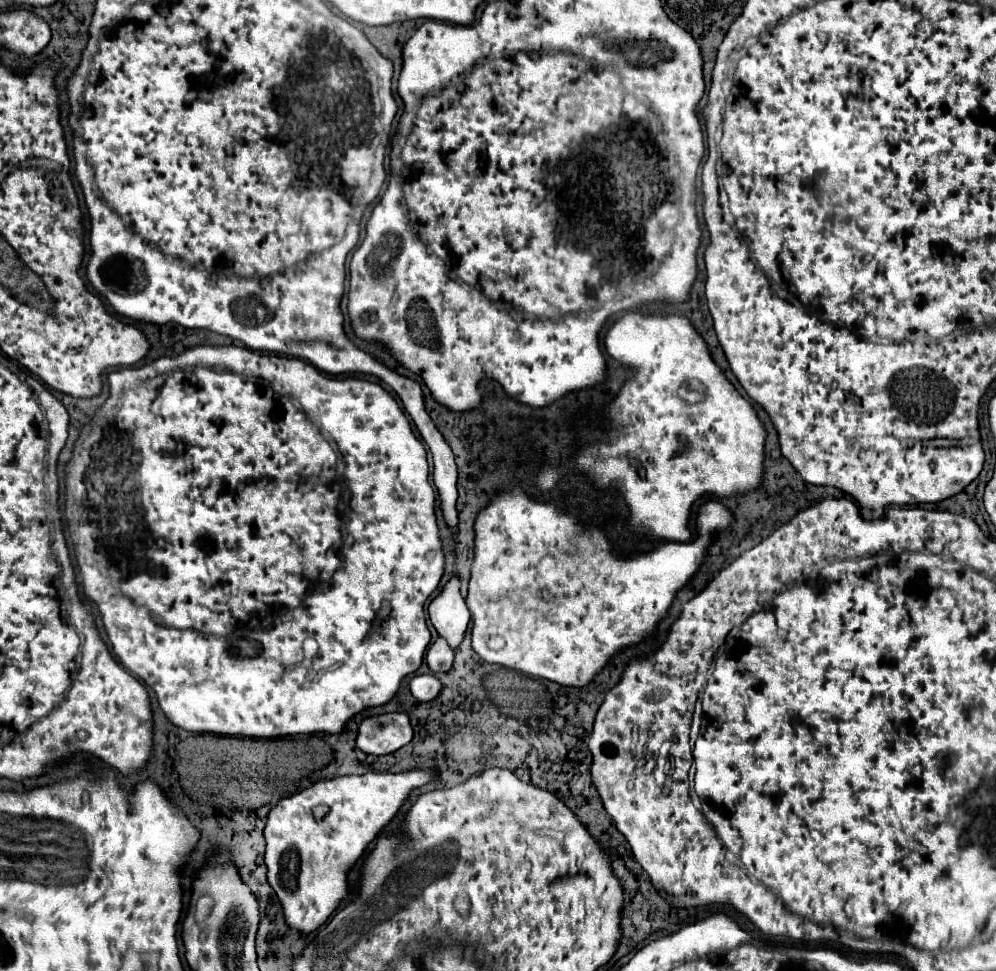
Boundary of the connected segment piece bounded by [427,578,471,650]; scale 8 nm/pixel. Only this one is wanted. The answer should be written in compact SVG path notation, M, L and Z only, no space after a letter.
M459 578L449 580L441 590L441 594L435 600L431 600L427 610L429 610L429 620L439 632L439 636L443 636L447 644L453 650L457 650L459 644L463 642L465 630L471 620L465 600L459 594Z

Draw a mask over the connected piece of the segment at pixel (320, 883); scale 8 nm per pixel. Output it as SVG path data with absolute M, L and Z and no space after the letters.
M409 770L401 774L363 774L321 780L307 790L283 798L267 816L265 824L265 864L269 868L269 884L279 896L287 924L301 932L317 930L347 894L347 870L353 866L367 846L377 838L383 826L397 814L413 788L431 780L431 770Z

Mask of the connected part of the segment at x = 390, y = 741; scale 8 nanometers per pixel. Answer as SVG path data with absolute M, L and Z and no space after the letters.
M395 712L395 714L365 718L359 724L357 746L365 754L383 756L397 752L399 748L409 744L411 738L413 738L413 730L407 714Z

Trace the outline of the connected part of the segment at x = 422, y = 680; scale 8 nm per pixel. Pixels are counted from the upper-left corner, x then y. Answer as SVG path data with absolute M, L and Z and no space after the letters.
M423 674L423 676L413 676L411 678L411 694L419 702L429 702L441 692L441 682L433 674Z

